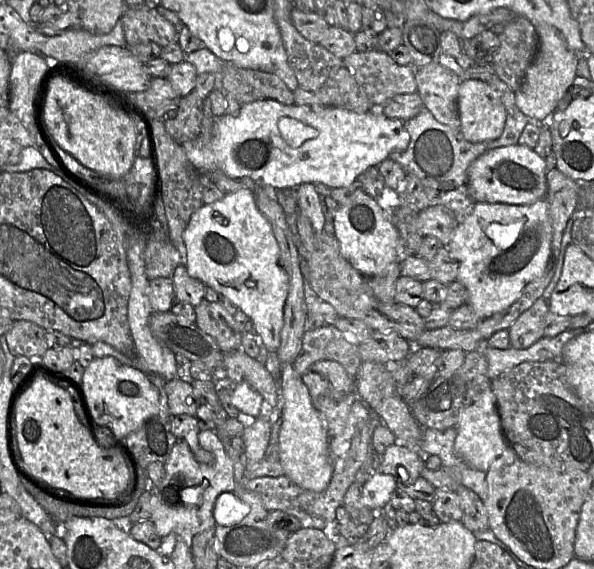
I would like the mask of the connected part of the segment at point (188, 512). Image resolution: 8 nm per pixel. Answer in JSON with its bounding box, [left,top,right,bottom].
[149,430,238,537]

